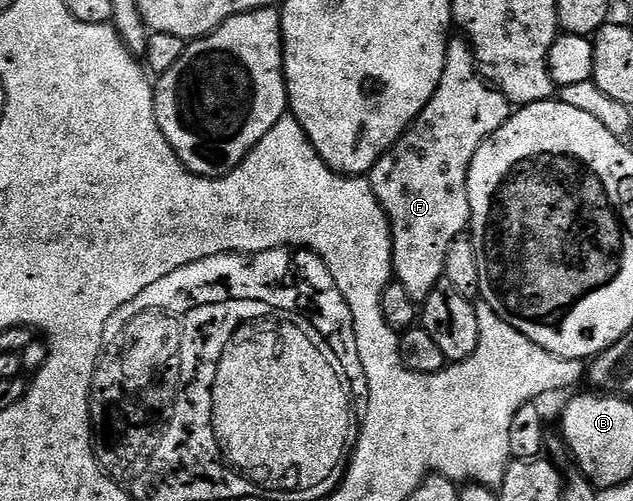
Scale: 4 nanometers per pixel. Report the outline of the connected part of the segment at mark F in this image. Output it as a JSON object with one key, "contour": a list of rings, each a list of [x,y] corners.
{"contour":[[[451,39],[446,46],[446,61],[444,62],[444,74],[440,74],[440,82],[436,86],[436,94],[432,94],[432,98],[428,102],[428,106],[424,106],[424,110],[420,110],[420,114],[412,123],[410,128],[398,141],[391,146],[382,157],[374,163],[373,168],[368,173],[368,179],[372,190],[376,194],[376,198],[380,202],[380,206],[386,211],[386,216],[390,220],[390,227],[394,234],[394,274],[397,283],[404,286],[404,290],[408,290],[408,294],[412,294],[415,298],[425,298],[433,288],[439,287],[440,281],[446,274],[446,259],[448,258],[448,246],[452,246],[452,242],[456,242],[459,236],[463,235],[470,227],[470,203],[468,202],[468,174],[472,166],[472,158],[476,158],[476,150],[480,150],[480,146],[487,140],[496,130],[500,130],[500,126],[504,126],[504,122],[510,119],[512,115],[512,105],[507,100],[503,92],[499,92],[497,88],[491,86],[487,81],[483,80],[482,73],[478,71],[478,62],[474,58],[474,50],[470,47],[465,39]]]}

